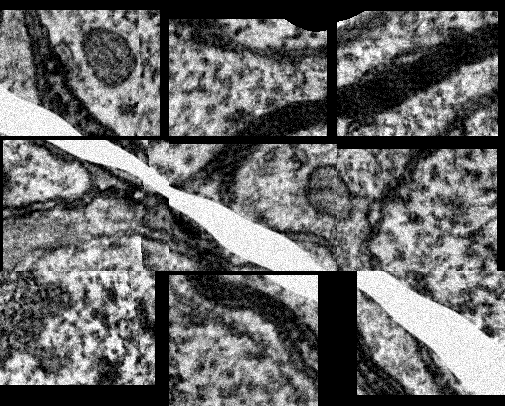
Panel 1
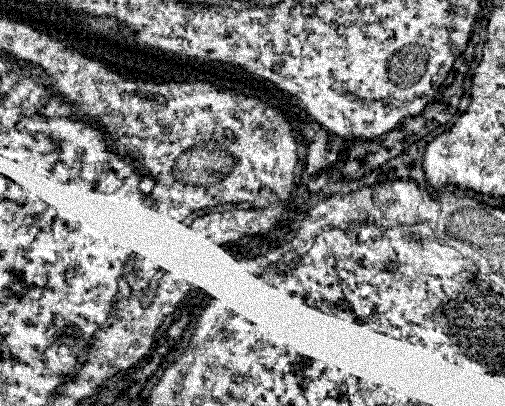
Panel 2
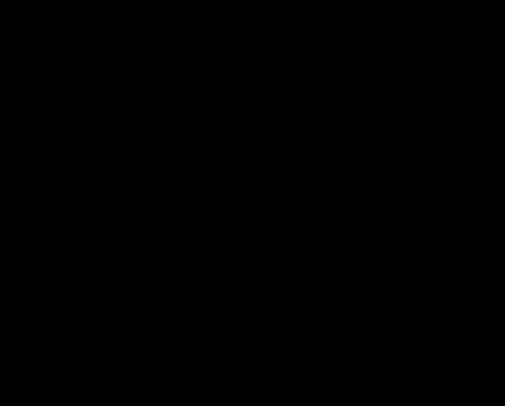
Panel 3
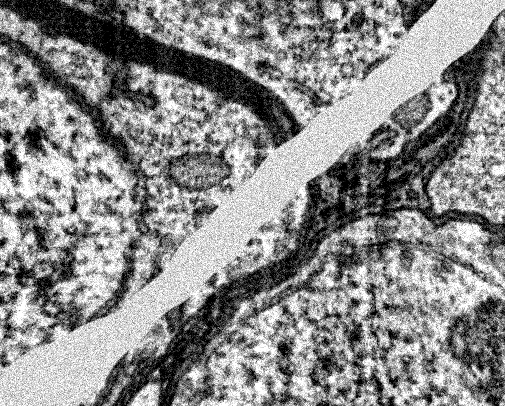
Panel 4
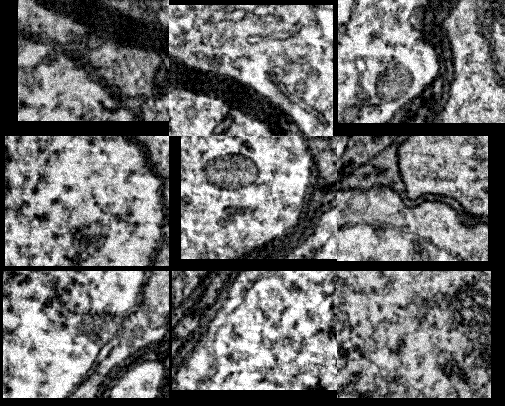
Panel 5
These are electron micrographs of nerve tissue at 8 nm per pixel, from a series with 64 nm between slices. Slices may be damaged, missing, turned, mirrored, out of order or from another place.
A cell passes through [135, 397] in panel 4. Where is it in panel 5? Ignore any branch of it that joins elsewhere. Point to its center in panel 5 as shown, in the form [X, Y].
[140, 389]

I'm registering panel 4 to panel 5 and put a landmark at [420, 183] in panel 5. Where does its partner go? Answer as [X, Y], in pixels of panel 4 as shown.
[446, 203]

